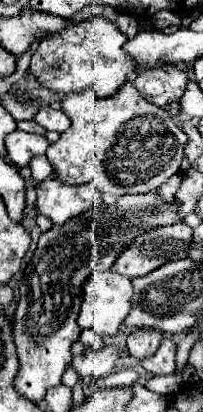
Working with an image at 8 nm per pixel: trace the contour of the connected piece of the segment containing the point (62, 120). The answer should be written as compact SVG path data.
M51 107L39 109L39 113L33 117L33 121L37 125L41 125L43 129L57 131L57 133L63 133L63 131L67 131L71 127L69 117L63 111L57 111L57 109L51 109Z

